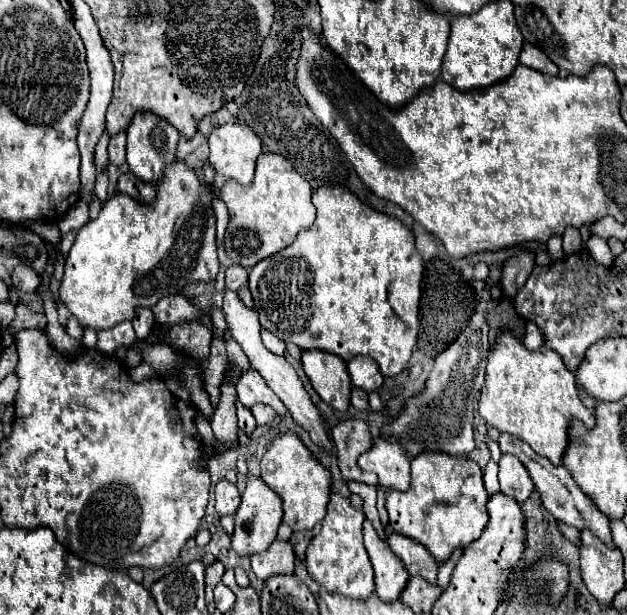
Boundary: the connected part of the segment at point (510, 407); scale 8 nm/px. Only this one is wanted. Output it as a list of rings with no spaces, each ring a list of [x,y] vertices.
[[[509,330],[499,332],[495,344],[489,348],[487,376],[479,396],[479,414],[489,426],[519,436],[539,456],[553,460],[553,464],[561,462],[569,444],[569,420],[579,418],[589,428],[593,428],[595,420],[593,412],[581,402],[575,376],[565,368],[561,356],[551,348],[527,350],[523,340],[515,338]]]

